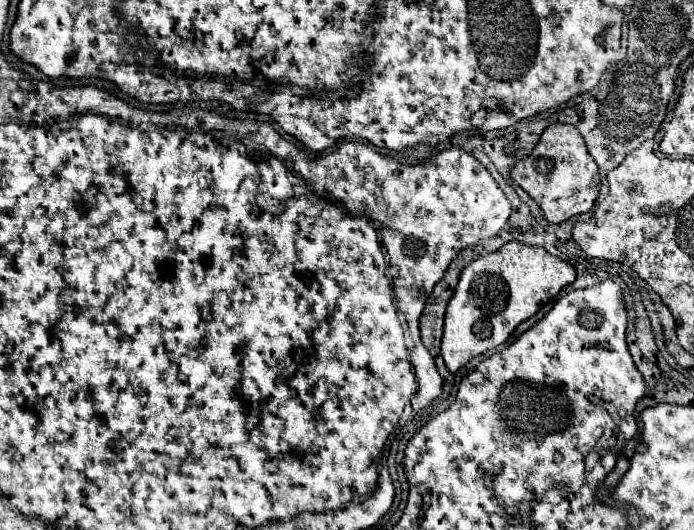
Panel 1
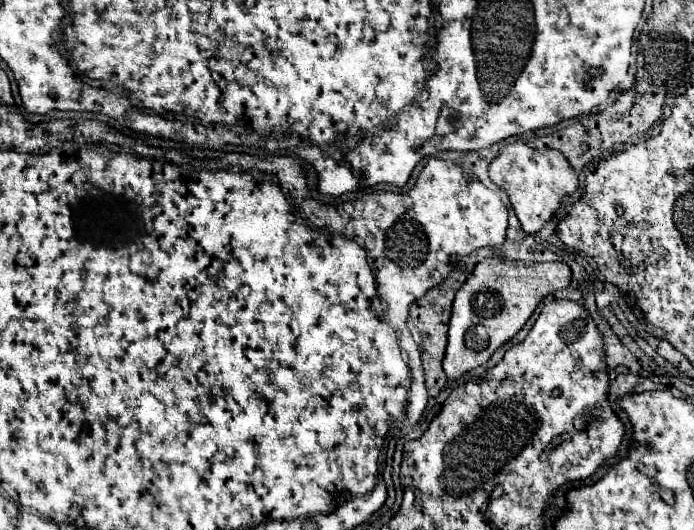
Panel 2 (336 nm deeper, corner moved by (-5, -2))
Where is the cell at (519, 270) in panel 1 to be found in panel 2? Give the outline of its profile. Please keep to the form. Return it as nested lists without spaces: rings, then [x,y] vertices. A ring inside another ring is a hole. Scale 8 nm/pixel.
[[[498,257],[480,261],[466,283],[458,289],[452,303],[444,357],[448,379],[458,379],[462,373],[486,363],[500,345],[510,341],[524,327],[536,305],[546,295],[570,285],[570,277],[572,271],[566,263],[530,263]]]

